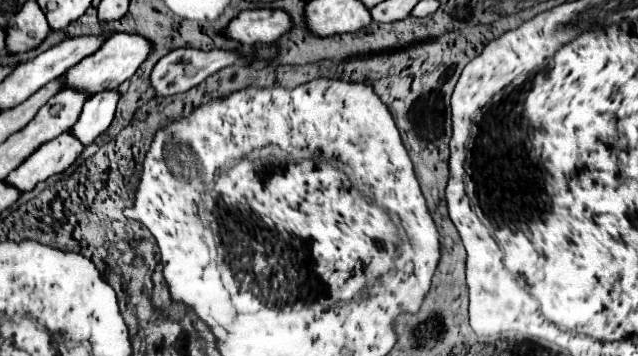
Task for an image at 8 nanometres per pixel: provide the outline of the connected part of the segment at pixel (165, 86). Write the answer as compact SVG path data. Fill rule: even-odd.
M177 48L171 50L169 54L165 54L151 70L151 86L159 96L173 96L173 94L181 94L187 92L189 88L201 84L207 76L215 74L217 70L237 64L241 60L239 54L235 52L225 52L225 50L211 50L211 52L203 52L203 50L195 50L195 48Z

